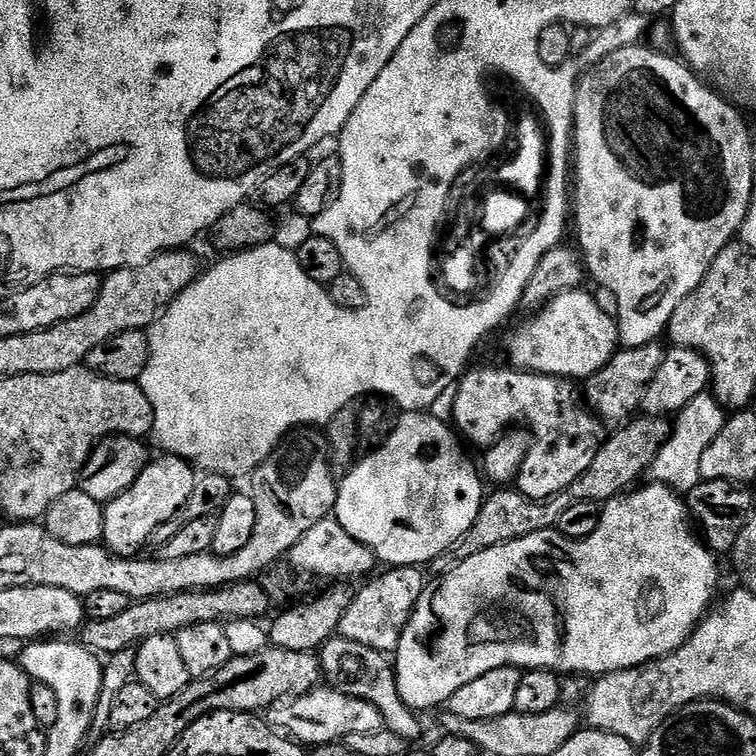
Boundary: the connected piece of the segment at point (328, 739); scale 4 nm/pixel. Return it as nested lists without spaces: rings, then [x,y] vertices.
[[[327,686],[315,688],[305,696],[293,696],[287,702],[272,705],[267,709],[266,719],[270,730],[274,730],[278,738],[290,738],[290,742],[305,746],[335,744],[350,734],[385,731],[384,719],[382,714],[378,714],[378,706],[362,698],[350,698],[338,689]]]

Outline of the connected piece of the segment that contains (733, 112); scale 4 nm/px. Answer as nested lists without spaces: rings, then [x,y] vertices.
[[[651,46],[623,48],[614,54],[597,59],[580,78],[576,86],[575,125],[576,132],[576,182],[574,178],[574,232],[580,239],[582,263],[587,275],[597,281],[599,287],[610,290],[618,298],[616,324],[620,328],[620,344],[626,348],[637,348],[655,344],[667,333],[668,323],[678,310],[682,298],[689,296],[706,278],[706,270],[727,244],[737,239],[748,213],[752,192],[752,140],[739,111],[721,93],[713,90],[697,76],[683,59],[657,50]]]

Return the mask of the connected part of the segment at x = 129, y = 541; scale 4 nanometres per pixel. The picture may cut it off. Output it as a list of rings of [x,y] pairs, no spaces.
[[[167,454],[153,459],[142,470],[128,491],[104,505],[103,547],[116,556],[132,558],[145,543],[151,541],[154,530],[166,522],[177,519],[183,513],[186,502],[194,490],[198,476],[187,460]]]

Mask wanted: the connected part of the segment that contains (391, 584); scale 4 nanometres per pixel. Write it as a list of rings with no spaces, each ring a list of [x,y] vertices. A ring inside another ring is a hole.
[[[389,567],[371,579],[359,589],[355,589],[350,607],[342,614],[339,636],[350,638],[350,642],[359,642],[362,646],[370,646],[370,650],[378,650],[385,654],[395,653],[398,642],[408,625],[412,611],[416,609],[418,598],[422,598],[426,587],[426,579],[419,567]]]

